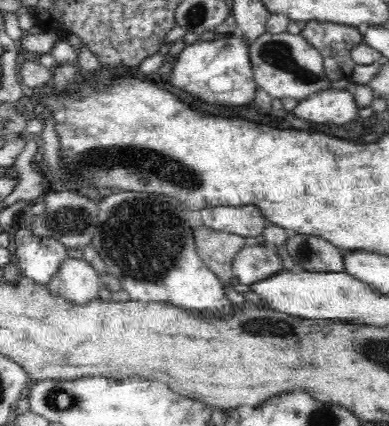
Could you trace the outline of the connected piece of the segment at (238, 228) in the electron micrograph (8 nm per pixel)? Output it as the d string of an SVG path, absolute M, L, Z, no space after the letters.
M252 204L201 208L200 213L203 225L219 232L244 236L250 242L261 235L268 225L264 214Z

